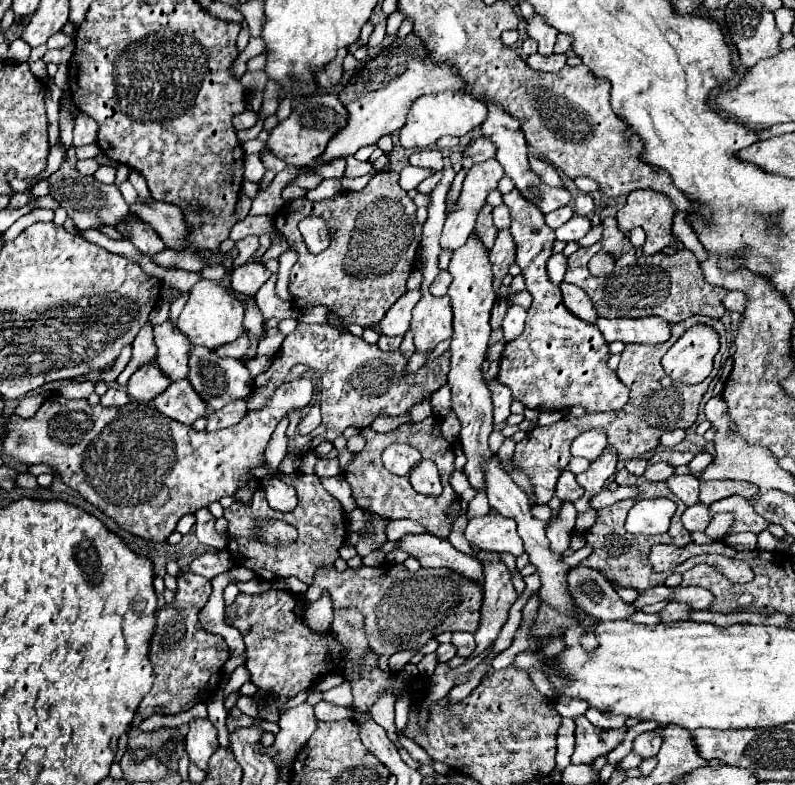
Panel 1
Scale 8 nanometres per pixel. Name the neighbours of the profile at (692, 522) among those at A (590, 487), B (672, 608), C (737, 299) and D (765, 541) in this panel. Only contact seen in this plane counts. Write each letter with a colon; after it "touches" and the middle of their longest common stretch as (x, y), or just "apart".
A: apart
B: apart
C: apart
D: apart

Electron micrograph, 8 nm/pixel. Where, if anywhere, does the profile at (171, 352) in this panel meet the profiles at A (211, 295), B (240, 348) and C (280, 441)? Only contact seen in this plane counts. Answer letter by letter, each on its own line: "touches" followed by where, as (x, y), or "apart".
A: touches (184, 335)
B: apart
C: apart

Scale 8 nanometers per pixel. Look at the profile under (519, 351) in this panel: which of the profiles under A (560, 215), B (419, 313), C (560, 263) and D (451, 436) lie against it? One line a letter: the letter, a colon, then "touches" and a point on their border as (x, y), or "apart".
A: touches (546, 223)
B: apart
C: touches (548, 274)
D: apart

